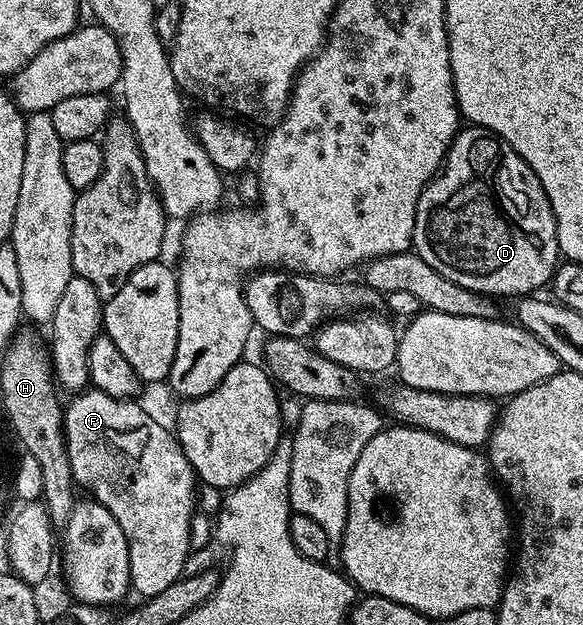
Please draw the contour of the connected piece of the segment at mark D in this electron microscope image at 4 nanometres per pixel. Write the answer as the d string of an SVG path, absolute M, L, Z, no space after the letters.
M472 124L458 129L437 176L419 196L411 246L439 276L486 296L532 295L540 286L552 283L559 269L557 221L539 176L501 138Z

